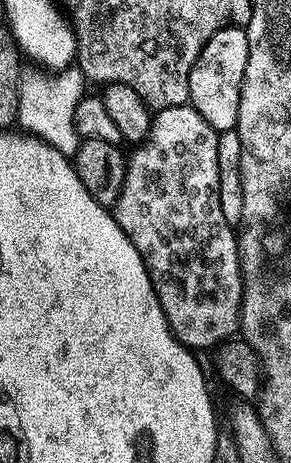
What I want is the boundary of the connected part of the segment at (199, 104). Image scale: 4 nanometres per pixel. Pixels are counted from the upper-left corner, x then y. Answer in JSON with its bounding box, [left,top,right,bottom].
[188,26,248,133]

